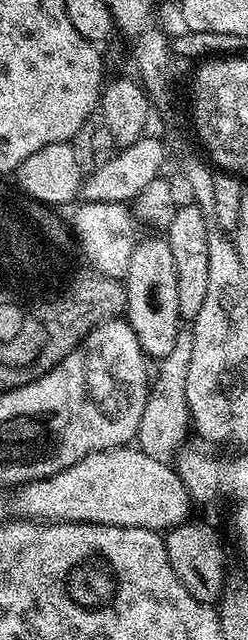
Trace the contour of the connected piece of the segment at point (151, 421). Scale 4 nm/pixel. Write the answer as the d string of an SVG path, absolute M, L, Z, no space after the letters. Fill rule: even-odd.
M182 331L178 342L174 345L174 350L163 358L161 364L163 367L158 377L153 378L138 434L138 448L153 459L169 463L175 462L178 454L185 448L184 440L187 439L188 433L190 437L192 415L186 401L185 379L189 374L193 355L193 335L190 331Z

